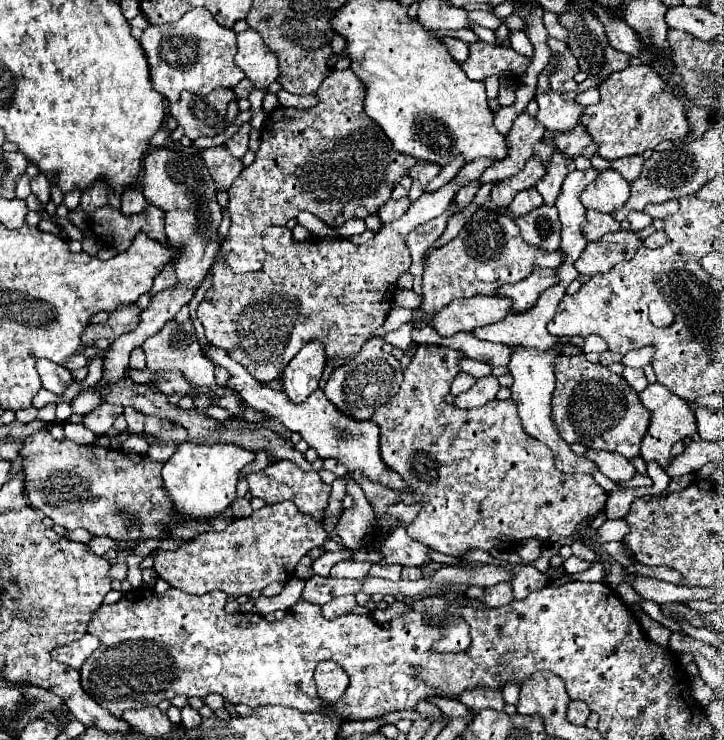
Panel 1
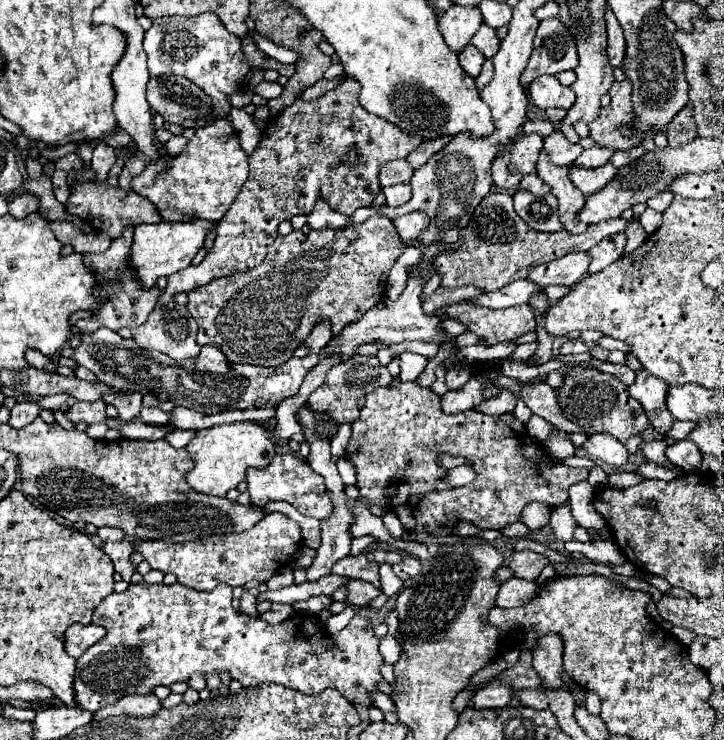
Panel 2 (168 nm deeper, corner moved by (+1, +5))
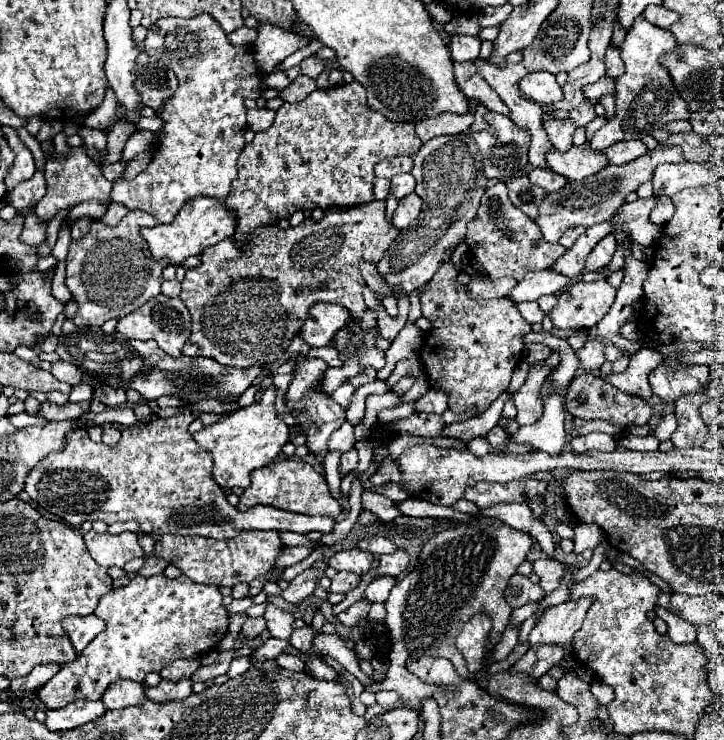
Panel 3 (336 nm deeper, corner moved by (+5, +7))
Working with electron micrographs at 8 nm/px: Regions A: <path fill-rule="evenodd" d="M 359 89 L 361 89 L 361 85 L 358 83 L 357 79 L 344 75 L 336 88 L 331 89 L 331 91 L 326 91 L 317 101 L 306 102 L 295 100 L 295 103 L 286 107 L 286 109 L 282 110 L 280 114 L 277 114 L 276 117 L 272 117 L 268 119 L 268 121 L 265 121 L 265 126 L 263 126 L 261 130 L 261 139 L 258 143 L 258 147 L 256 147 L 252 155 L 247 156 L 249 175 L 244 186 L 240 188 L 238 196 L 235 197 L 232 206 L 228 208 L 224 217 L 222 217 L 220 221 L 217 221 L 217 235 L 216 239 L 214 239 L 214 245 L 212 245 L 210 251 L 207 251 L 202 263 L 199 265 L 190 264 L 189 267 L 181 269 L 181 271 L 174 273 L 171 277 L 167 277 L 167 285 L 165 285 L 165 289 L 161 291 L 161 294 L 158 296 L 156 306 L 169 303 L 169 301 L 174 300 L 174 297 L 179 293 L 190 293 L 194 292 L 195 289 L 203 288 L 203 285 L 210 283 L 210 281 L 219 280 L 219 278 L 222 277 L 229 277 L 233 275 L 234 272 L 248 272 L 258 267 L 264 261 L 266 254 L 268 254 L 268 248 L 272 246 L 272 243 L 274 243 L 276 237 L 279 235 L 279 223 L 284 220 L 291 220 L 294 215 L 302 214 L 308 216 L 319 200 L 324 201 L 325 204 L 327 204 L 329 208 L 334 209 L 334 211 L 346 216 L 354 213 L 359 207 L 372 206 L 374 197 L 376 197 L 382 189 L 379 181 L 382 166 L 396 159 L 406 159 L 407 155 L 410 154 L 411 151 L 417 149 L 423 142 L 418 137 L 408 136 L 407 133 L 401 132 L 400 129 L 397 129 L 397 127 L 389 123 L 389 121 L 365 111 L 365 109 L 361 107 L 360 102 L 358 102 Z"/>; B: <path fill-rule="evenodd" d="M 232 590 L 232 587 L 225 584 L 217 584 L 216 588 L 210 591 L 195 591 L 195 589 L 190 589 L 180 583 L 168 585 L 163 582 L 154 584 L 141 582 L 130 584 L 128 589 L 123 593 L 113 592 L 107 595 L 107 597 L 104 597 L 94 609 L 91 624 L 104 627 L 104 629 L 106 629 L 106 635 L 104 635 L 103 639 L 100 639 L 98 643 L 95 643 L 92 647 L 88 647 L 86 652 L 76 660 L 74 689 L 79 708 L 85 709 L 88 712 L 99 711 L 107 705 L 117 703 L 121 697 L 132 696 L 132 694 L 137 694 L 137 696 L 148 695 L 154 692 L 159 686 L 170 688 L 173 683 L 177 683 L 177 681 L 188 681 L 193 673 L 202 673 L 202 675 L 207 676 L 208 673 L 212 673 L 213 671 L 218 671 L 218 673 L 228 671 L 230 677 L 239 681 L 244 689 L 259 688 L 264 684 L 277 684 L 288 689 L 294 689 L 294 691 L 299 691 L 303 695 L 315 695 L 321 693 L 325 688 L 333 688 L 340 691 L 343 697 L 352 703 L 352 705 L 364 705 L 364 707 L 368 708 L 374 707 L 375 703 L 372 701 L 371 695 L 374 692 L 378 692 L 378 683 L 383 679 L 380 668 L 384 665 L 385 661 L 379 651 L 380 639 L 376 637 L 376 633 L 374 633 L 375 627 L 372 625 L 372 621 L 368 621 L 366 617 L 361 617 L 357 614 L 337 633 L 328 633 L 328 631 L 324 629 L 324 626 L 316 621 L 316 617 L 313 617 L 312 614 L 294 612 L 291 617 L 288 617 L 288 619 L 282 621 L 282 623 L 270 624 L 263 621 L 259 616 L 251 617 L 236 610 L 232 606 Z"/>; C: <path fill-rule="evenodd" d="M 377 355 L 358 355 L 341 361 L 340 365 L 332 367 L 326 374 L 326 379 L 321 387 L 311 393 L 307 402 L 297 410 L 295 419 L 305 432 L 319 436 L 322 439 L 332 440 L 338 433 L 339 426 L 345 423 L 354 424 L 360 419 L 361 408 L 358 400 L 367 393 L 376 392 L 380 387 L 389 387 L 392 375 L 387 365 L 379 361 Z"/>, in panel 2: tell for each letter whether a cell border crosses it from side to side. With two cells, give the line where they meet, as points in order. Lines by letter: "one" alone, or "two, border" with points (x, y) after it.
A: one
B: one
C: two, border (307, 401), (312, 409), (325, 412), (339, 425)

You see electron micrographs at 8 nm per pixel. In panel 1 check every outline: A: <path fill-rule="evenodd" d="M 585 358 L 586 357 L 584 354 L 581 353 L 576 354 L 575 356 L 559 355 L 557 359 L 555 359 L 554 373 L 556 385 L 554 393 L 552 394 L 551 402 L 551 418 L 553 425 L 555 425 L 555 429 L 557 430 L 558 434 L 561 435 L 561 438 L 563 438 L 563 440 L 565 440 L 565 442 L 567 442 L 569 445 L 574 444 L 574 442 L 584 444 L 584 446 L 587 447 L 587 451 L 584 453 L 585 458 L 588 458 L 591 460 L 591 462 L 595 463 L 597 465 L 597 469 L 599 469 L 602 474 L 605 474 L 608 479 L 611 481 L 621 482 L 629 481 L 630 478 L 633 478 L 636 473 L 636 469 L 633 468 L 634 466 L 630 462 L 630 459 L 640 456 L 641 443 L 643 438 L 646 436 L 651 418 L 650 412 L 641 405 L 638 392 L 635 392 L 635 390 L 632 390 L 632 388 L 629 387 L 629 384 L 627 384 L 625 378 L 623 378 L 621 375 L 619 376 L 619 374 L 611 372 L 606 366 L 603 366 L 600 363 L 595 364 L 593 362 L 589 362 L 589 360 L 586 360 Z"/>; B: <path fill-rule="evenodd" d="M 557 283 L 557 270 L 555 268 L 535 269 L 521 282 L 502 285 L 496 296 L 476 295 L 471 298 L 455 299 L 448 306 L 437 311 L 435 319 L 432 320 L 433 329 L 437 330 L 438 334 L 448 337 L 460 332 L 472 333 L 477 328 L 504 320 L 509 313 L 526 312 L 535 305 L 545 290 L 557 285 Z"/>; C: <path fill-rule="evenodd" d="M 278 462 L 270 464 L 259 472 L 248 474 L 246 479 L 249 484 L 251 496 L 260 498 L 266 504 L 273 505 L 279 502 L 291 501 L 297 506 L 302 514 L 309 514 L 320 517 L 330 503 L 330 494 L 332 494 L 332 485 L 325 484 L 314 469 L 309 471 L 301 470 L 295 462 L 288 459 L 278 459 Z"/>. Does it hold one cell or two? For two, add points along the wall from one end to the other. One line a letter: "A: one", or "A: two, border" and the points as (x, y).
A: two, border (587, 449), (616, 451), (629, 459)
B: two, border (497, 295), (506, 296), (512, 302), (509, 307), (510, 312)
C: one

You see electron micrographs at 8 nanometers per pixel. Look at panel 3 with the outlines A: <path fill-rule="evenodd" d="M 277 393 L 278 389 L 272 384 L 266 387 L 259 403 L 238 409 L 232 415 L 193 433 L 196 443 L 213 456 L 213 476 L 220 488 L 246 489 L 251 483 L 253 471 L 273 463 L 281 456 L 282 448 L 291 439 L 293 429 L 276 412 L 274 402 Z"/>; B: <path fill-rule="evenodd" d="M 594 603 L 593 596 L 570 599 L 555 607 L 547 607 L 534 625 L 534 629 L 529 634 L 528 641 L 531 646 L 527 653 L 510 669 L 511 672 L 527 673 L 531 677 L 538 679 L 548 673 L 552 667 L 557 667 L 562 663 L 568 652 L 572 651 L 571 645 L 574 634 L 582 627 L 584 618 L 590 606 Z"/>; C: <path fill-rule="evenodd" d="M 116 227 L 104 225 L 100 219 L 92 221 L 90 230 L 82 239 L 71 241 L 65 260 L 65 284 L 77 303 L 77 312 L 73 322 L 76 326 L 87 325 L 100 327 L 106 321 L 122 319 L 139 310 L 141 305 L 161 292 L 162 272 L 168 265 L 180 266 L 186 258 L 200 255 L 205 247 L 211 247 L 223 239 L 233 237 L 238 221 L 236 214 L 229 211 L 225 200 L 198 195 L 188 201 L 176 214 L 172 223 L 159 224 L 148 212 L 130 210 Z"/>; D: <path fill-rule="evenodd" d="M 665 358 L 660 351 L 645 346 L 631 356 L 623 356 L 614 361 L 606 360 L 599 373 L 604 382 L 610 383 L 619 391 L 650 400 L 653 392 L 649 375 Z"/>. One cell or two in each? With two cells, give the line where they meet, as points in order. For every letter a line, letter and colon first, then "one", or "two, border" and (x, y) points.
A: one
B: two, border (531, 646), (535, 643), (555, 643), (559, 644), (567, 652)
C: two, border (158, 224), (144, 227), (140, 235), (155, 259), (165, 258), (170, 264)
D: two, border (631, 356), (627, 367), (621, 372), (602, 375)

